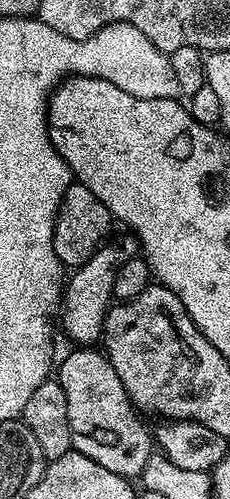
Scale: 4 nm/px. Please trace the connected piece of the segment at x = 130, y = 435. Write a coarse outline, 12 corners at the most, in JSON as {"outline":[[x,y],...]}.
{"outline":[[74,349],[56,367],[73,450],[141,476],[151,428],[110,360]]}

